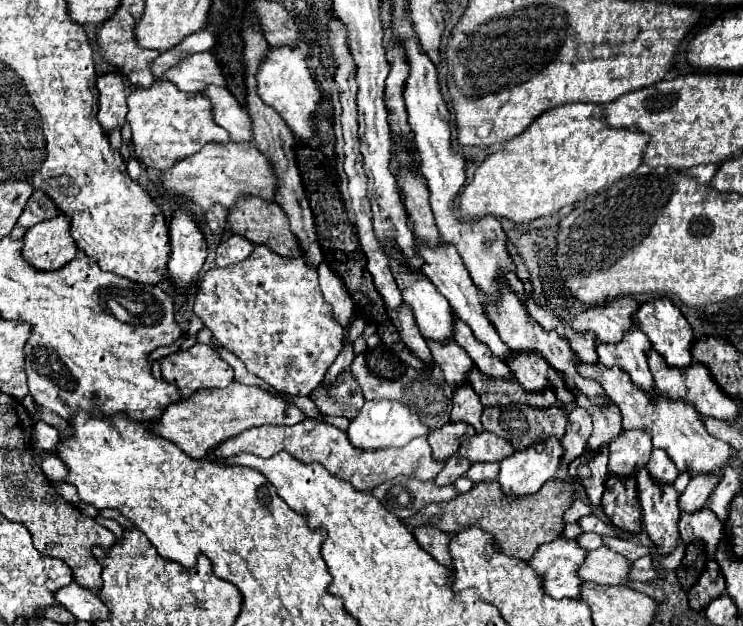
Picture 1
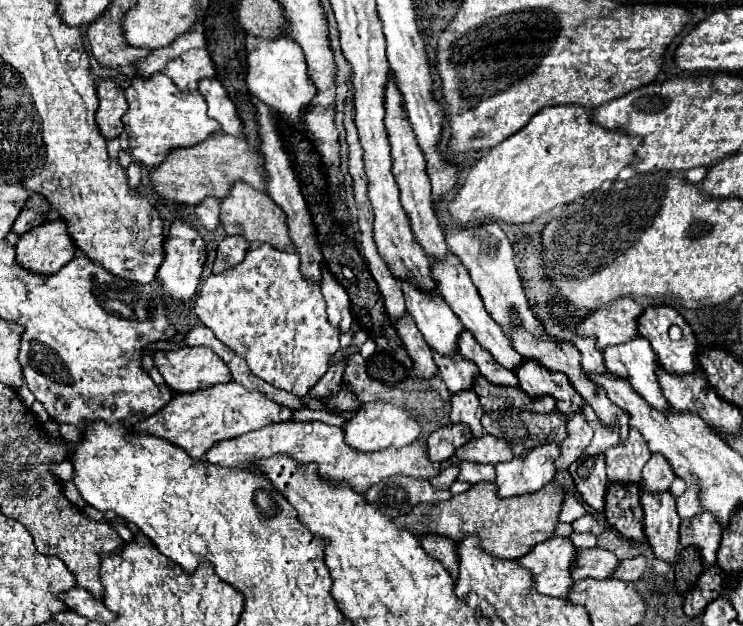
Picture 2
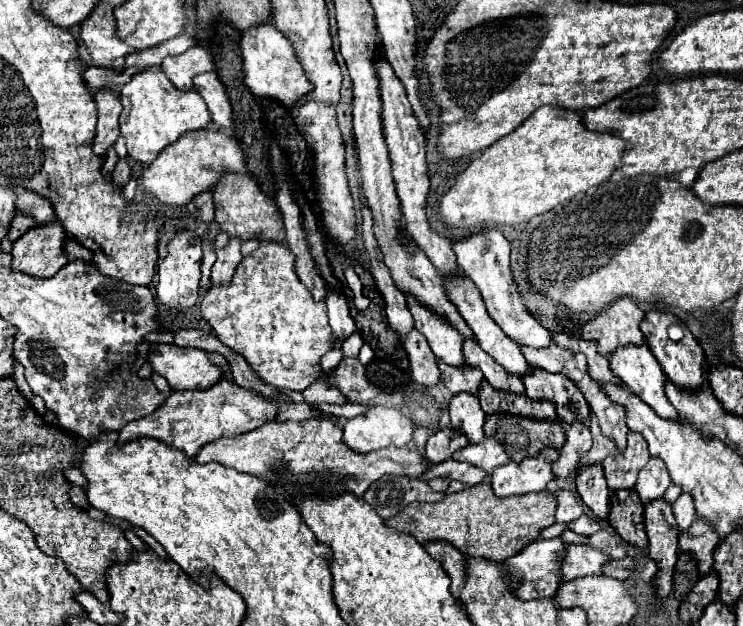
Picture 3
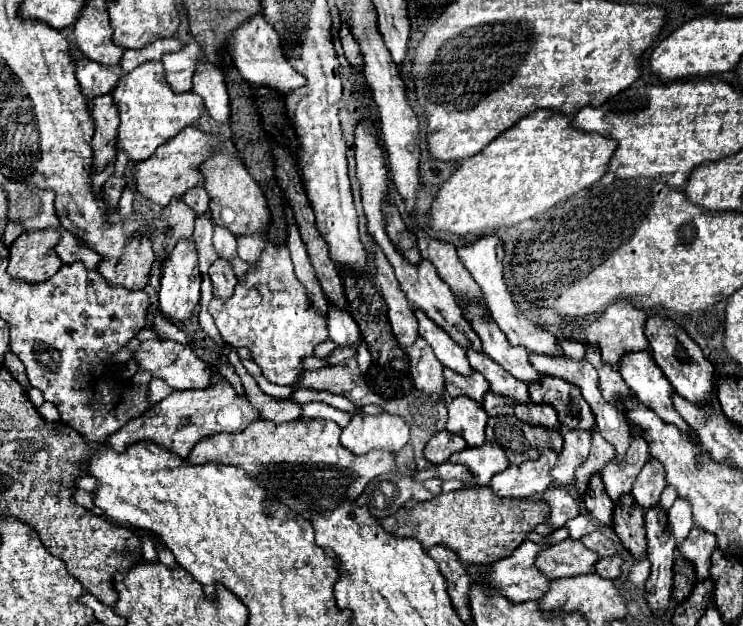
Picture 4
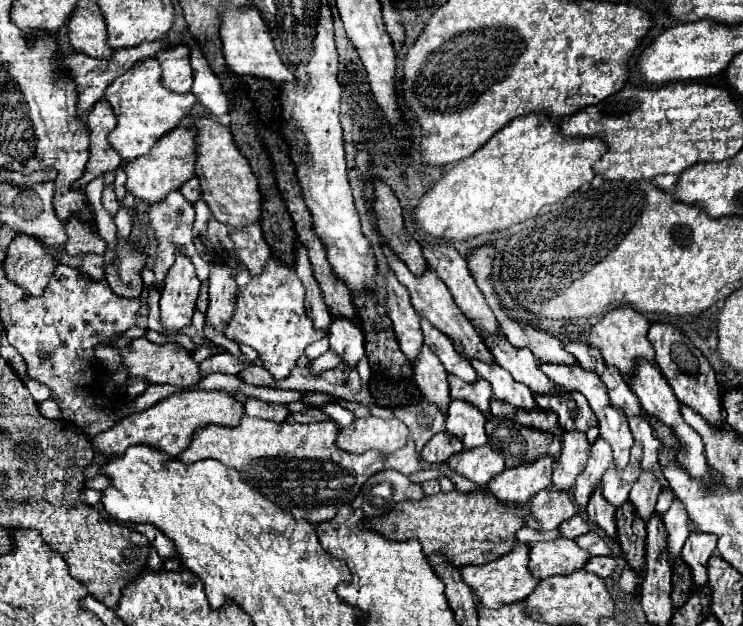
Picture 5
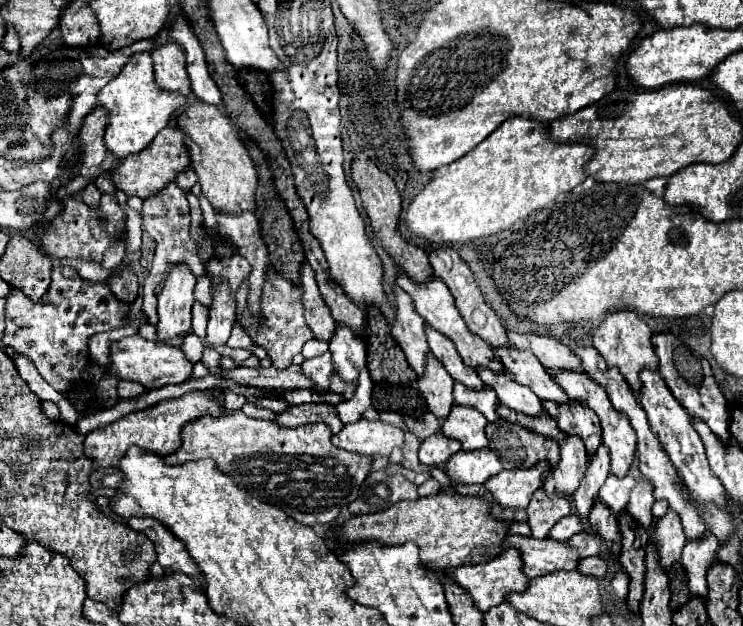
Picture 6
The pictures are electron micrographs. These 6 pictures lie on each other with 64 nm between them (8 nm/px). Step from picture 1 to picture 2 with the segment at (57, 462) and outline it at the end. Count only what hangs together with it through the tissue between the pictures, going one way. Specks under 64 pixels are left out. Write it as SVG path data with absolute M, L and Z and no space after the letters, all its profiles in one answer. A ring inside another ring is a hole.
M65 460L58 464L53 464L50 471L62 481L72 481L74 478L74 468L70 461Z

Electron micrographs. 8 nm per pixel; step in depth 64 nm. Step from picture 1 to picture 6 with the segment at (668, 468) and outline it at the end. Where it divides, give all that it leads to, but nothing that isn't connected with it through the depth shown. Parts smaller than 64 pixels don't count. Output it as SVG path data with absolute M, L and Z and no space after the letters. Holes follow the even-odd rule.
M640 478L640 482L632 488L630 494L630 502L626 506L626 510L636 518L636 522L640 522L644 528L650 528L652 524L652 504L654 504L654 490L652 490L652 482L646 478Z

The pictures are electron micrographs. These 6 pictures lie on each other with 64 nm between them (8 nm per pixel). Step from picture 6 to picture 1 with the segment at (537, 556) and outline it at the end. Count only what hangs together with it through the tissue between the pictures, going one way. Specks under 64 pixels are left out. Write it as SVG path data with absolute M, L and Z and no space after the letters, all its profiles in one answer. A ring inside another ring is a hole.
M602 546L588 554L584 566L580 568L580 578L596 582L596 584L606 584L606 586L628 586L628 588L634 588L638 592L652 596L656 602L666 600L660 588L648 582L630 580L630 568L632 568L632 562L628 558Z

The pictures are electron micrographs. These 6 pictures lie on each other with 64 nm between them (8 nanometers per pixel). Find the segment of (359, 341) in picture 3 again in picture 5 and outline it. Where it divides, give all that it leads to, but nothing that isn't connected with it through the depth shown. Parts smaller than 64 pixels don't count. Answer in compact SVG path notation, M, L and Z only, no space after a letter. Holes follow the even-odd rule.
M328 350L326 354L322 354L320 358L316 358L316 360L312 360L312 372L318 376L320 372L324 372L324 370L330 370L330 368L336 368L338 364L340 364L340 356L334 352L334 350Z

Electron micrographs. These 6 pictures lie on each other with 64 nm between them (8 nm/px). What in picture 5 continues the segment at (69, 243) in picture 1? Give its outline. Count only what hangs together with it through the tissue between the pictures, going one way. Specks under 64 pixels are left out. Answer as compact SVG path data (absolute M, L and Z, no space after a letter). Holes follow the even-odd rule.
M18 234L6 250L6 278L30 290L32 296L42 294L48 286L54 268L56 268L54 254L38 240L28 234Z

